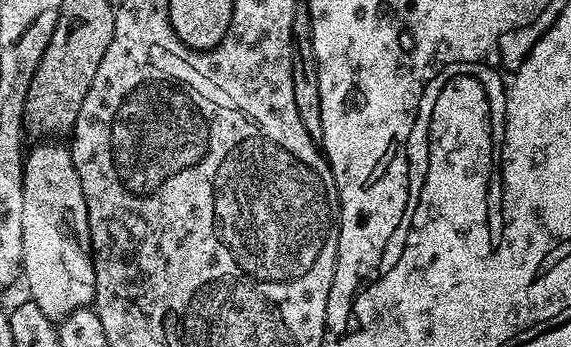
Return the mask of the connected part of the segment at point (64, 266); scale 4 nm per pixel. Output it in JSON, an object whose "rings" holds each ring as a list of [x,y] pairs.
{"rings":[[[40,141],[32,152],[27,152],[26,158],[23,160],[23,188],[22,193],[22,257],[24,258],[22,279],[28,282],[28,291],[31,302],[38,305],[38,309],[42,309],[42,313],[46,313],[46,317],[50,317],[54,321],[59,321],[70,317],[70,313],[74,313],[83,307],[92,307],[96,297],[96,270],[92,264],[92,242],[90,241],[90,225],[88,224],[88,214],[86,213],[86,197],[82,193],[82,185],[78,181],[78,173],[74,169],[74,161],[72,160],[71,150],[67,146],[64,147],[60,141]]]}

